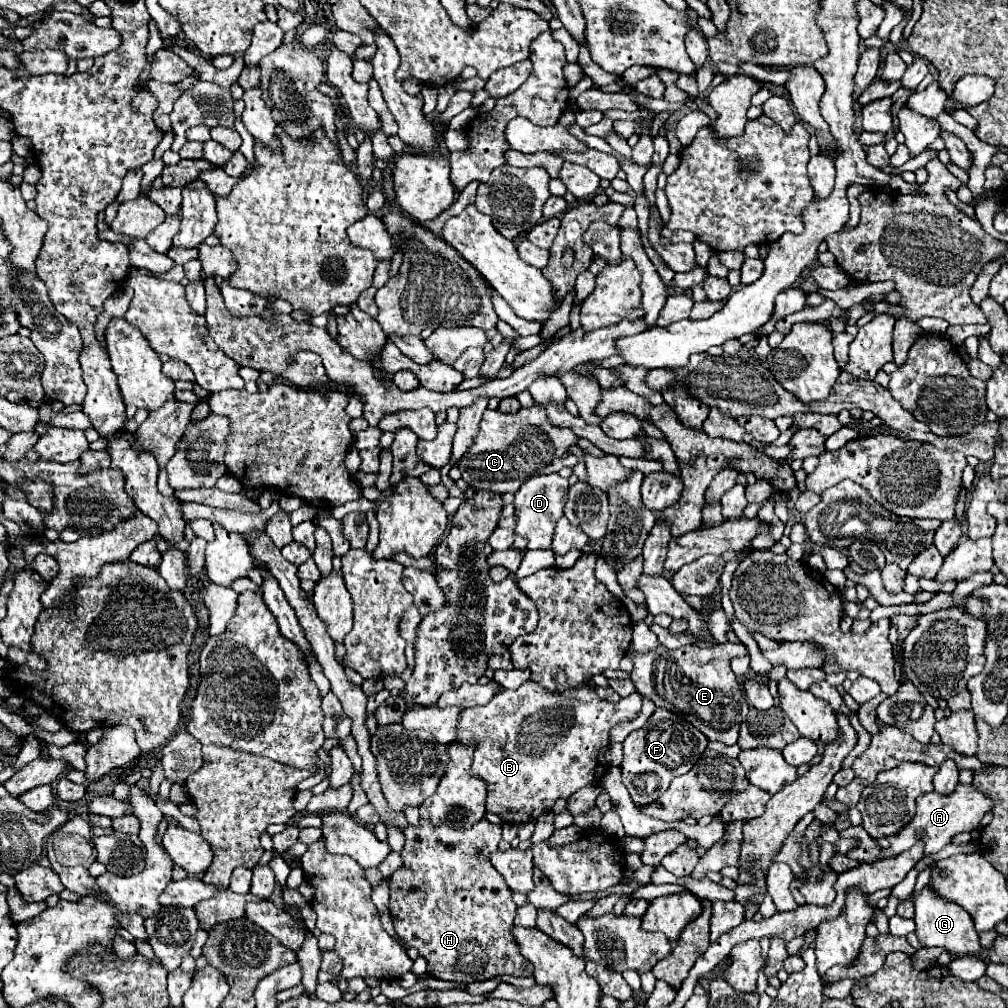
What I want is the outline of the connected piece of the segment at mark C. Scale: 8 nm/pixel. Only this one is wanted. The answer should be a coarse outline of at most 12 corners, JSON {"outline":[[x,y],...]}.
{"outline":[[541,406],[485,410],[457,468],[473,488],[517,492],[559,472],[577,436]]}

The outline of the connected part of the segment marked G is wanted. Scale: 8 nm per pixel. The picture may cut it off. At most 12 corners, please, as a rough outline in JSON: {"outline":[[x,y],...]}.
{"outline":[[913,892],[915,934],[953,956],[981,954],[973,920],[937,898]]}

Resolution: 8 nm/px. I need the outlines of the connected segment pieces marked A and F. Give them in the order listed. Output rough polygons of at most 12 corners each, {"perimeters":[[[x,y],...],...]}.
{"perimeters":[[[973,784],[921,794],[915,818],[881,858],[925,842],[933,856],[973,832],[993,800]],[[657,708],[623,742],[621,780],[635,806],[687,774],[707,738]]]}

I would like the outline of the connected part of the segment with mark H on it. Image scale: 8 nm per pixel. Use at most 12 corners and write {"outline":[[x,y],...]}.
{"outline":[[421,818],[389,878],[427,974],[533,976],[489,860],[501,826]]}

